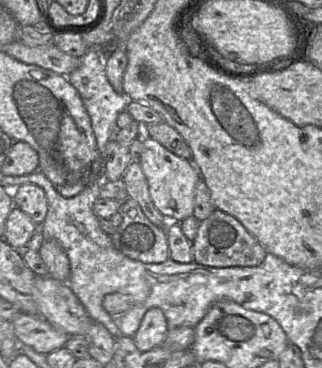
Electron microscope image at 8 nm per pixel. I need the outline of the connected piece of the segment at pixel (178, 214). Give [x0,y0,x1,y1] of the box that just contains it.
[140,132,200,221]

